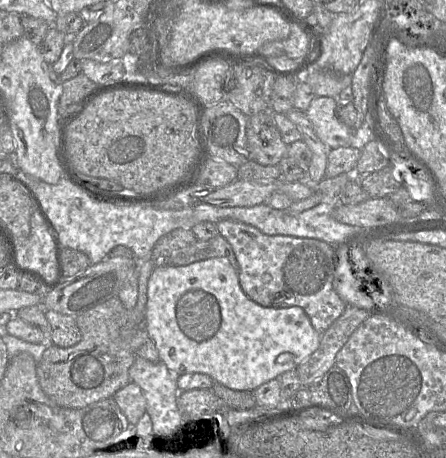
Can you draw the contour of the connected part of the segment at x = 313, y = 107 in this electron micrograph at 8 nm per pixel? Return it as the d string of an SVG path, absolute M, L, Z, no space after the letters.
M317 96L305 111L318 138L331 149L350 146L353 141L353 131L336 117L337 104L337 98Z

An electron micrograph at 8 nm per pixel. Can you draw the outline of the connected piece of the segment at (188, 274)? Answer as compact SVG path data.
M211 258L187 266L155 266L147 285L145 317L148 335L155 343L160 361L169 370L177 375L184 373L203 373L210 376L214 382L239 391L254 391L260 385L278 378L284 372L296 369L317 350L322 335L313 328L309 317L302 308L295 306L288 308L266 308L248 298L239 284L238 271L232 267L226 258Z

